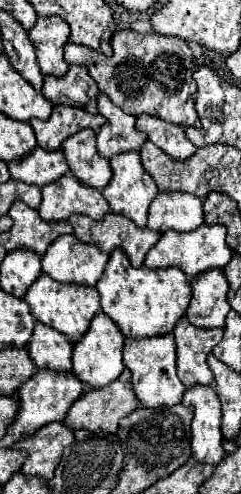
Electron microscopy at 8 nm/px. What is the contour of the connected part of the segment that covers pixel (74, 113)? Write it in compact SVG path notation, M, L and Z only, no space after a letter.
M54 105L48 121L30 119L28 123L34 129L38 145L46 151L58 151L70 135L82 129L100 129L104 125L102 115L90 115L80 107L68 105Z

